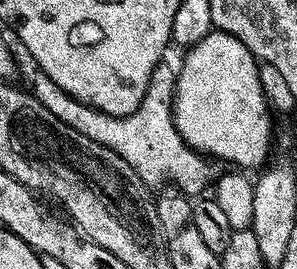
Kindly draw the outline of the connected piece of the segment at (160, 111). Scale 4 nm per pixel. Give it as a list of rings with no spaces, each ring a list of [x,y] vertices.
[[[160,66],[153,74],[149,90],[145,94],[145,102],[132,116],[116,118],[107,116],[88,104],[82,104],[75,100],[65,90],[58,88],[49,77],[39,74],[32,82],[30,91],[35,99],[41,101],[49,114],[54,114],[65,122],[65,126],[73,126],[77,134],[85,134],[93,142],[113,150],[129,166],[137,170],[137,174],[148,186],[171,185],[181,191],[185,197],[199,198],[210,193],[216,187],[221,176],[225,172],[224,165],[208,158],[198,152],[194,152],[181,138],[181,134],[175,125],[175,82],[176,69],[168,66]]]

